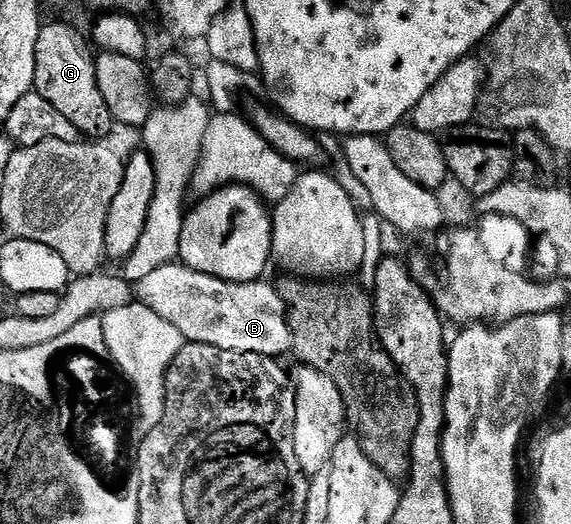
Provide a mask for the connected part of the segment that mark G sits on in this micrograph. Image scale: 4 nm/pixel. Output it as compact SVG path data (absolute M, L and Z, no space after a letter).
M51 22L40 25L39 35L37 36L37 52L35 53L35 84L34 93L45 96L45 100L49 100L49 104L53 104L53 108L57 108L57 112L61 112L61 116L65 116L65 120L69 120L69 124L73 124L73 128L79 130L80 135L86 136L91 140L103 140L107 133L113 127L113 119L110 114L109 106L105 102L105 96L101 94L101 90L97 84L97 68L95 67L96 55L90 41L75 26L70 26L67 22Z

